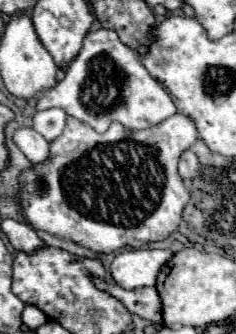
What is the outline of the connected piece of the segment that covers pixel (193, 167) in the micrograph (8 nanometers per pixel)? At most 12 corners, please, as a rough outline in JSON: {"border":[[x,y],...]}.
{"border":[[189,150],[181,156],[179,174],[191,182],[201,174],[197,156]]}

